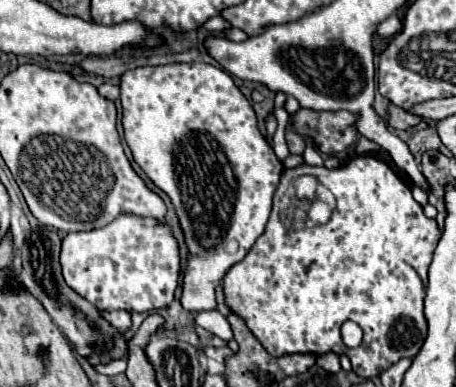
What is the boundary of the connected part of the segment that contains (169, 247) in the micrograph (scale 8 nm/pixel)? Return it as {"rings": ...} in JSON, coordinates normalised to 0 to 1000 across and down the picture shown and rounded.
{"rings":[[[265,553],[217,594],[151,599],[134,630],[134,693],[143,729],[221,801],[336,806],[379,775],[393,729],[393,641],[357,574]]]}

